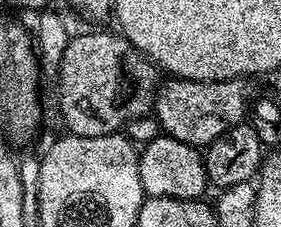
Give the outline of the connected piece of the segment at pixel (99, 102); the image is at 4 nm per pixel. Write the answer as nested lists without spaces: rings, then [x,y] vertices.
[[[96,28],[93,34],[76,34],[67,39],[64,46],[64,55],[58,67],[58,75],[60,74],[60,118],[64,121],[65,131],[74,136],[106,136],[107,134],[115,134],[123,131],[125,127],[136,118],[143,118],[153,113],[156,105],[156,91],[158,89],[158,81],[156,82],[157,67],[153,66],[149,58],[139,54],[138,51],[126,41],[124,35],[119,32],[107,34],[106,31],[100,30],[104,28]]]

